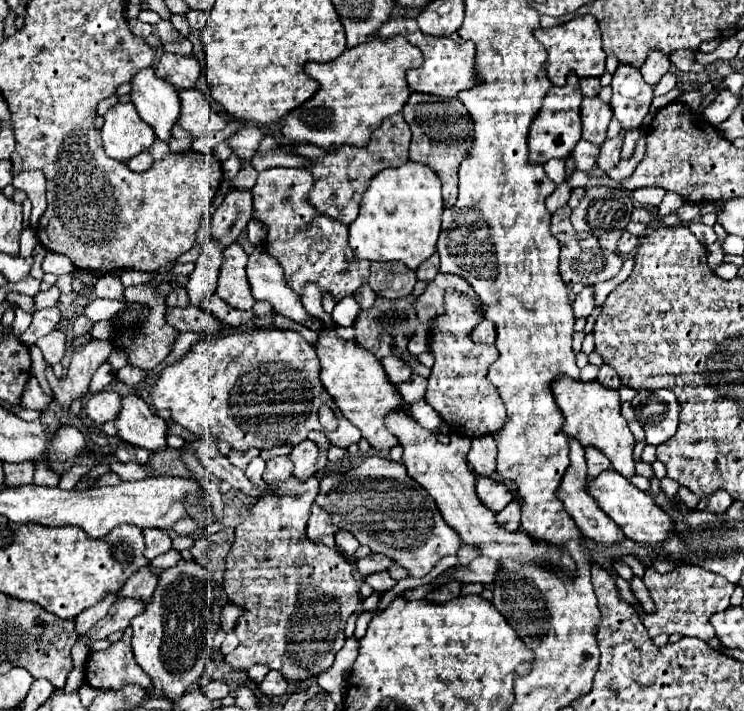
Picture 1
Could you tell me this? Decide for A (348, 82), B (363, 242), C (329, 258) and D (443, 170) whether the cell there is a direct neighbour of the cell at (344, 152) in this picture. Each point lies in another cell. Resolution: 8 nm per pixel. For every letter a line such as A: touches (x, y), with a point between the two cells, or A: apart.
A: touches (369, 137)
B: touches (369, 185)
C: touches (314, 205)
D: touches (411, 134)

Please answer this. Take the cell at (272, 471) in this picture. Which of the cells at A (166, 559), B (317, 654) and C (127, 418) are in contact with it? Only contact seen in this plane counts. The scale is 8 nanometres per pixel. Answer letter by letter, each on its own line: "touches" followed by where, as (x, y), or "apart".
A: apart
B: touches (281, 481)
C: apart

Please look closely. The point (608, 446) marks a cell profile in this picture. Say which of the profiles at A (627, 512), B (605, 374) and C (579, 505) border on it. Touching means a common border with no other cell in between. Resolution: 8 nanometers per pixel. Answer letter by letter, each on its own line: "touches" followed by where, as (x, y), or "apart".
A: touches (620, 473)
B: touches (606, 385)
C: touches (578, 441)

